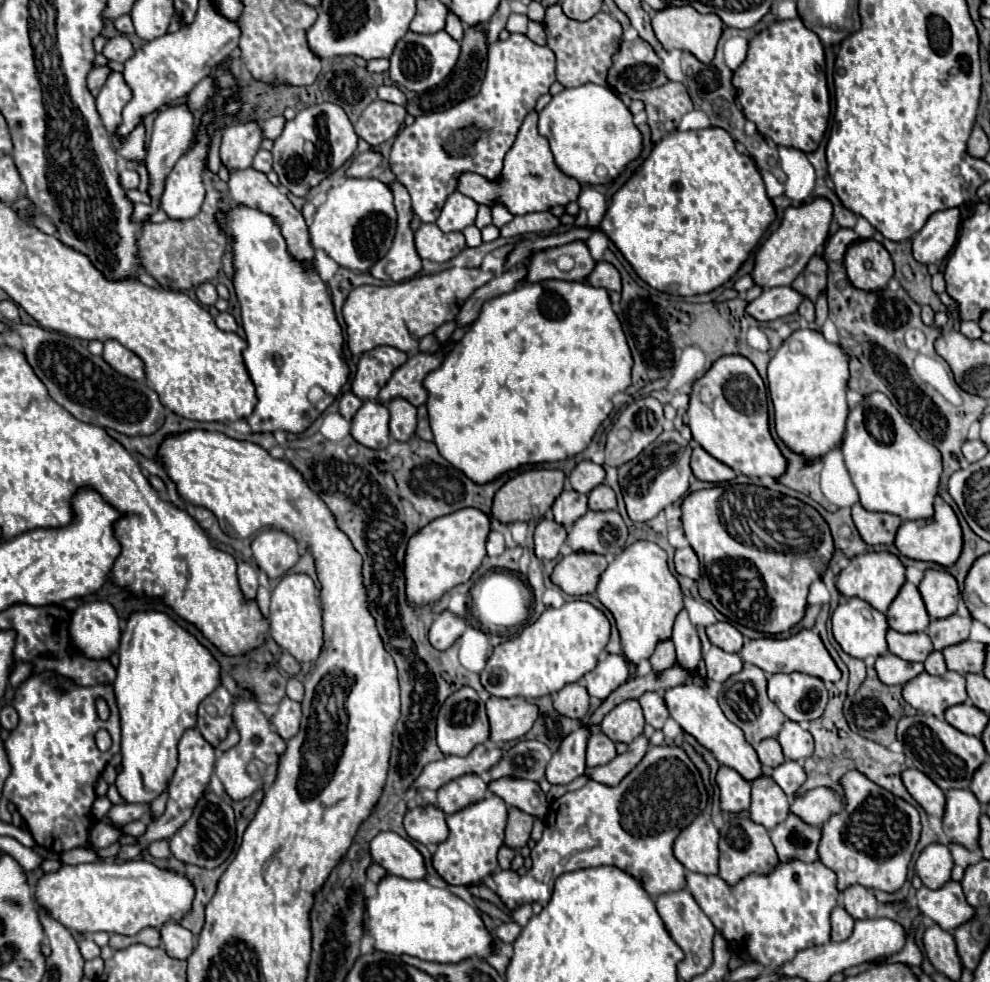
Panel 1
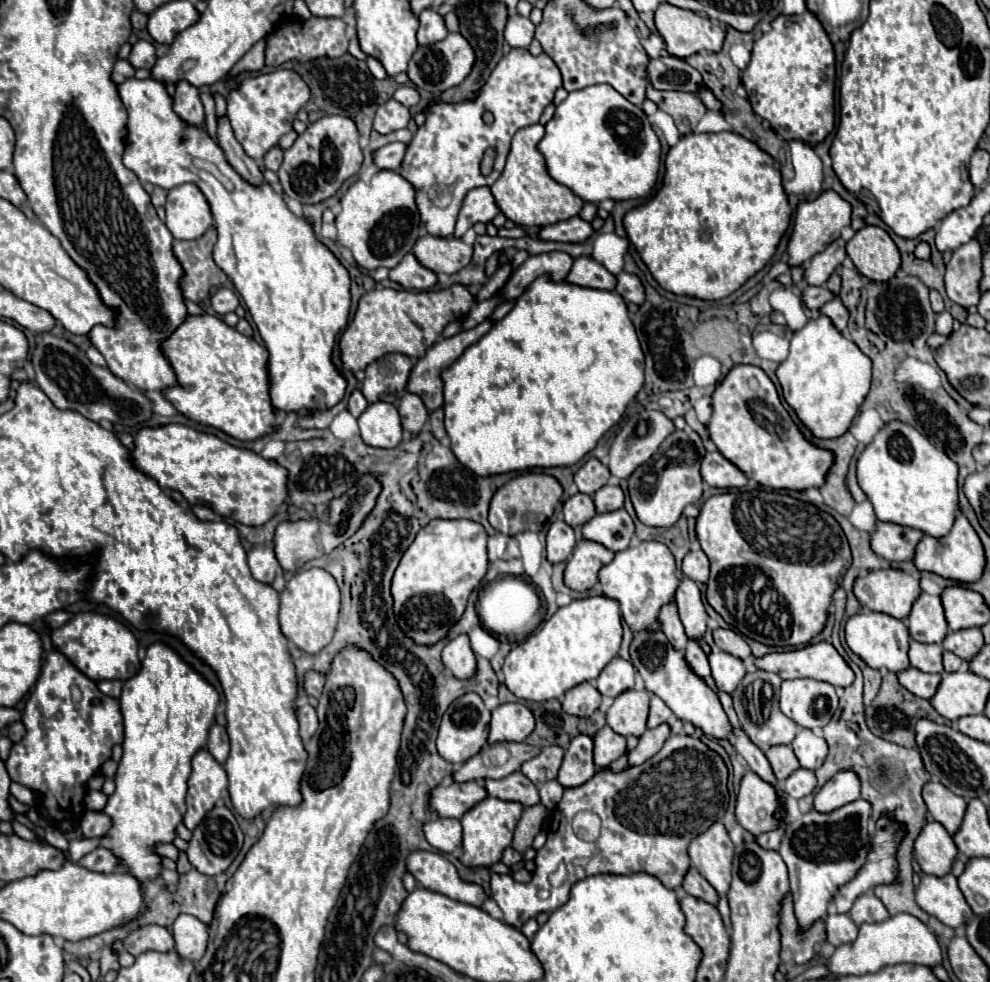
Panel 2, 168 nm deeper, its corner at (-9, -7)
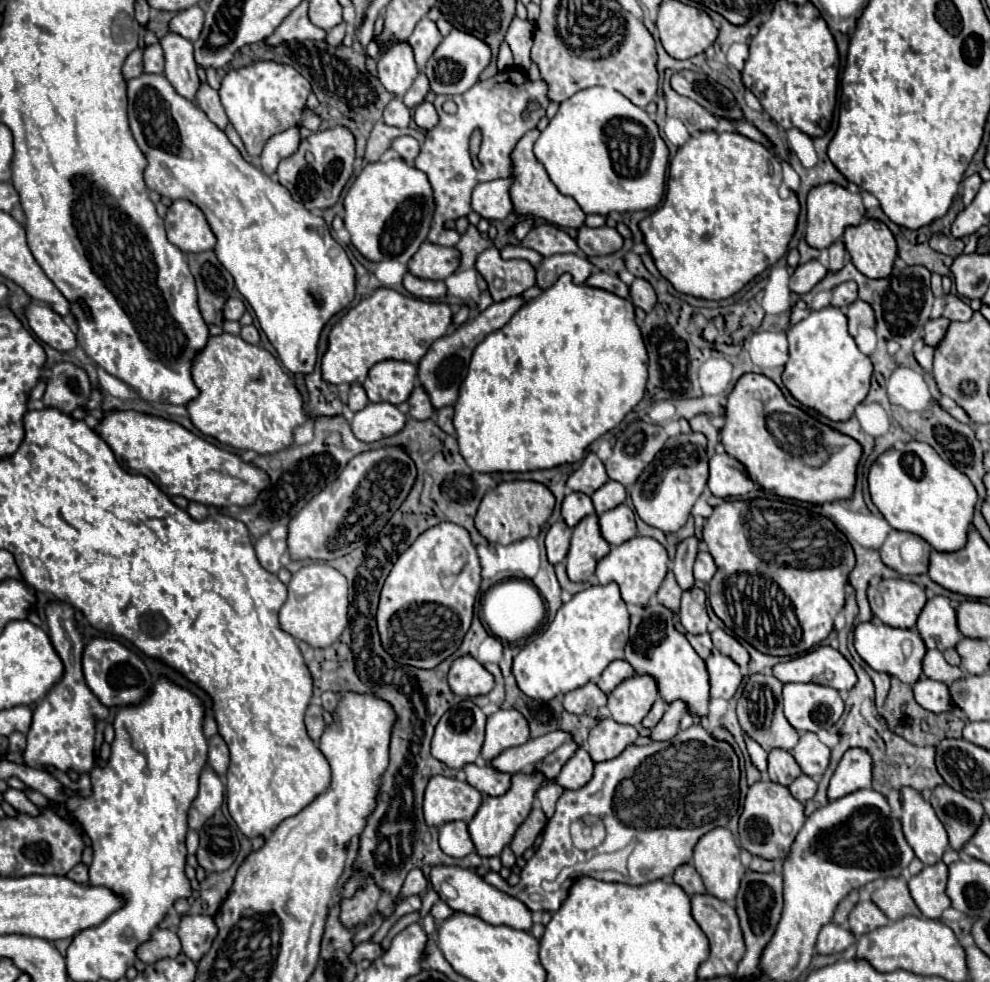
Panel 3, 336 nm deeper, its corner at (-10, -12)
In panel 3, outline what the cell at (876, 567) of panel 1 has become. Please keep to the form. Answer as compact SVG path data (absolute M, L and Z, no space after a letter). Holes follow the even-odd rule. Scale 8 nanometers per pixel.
M880 580L868 592L874 616L892 628L914 628L926 604L924 590L908 580Z

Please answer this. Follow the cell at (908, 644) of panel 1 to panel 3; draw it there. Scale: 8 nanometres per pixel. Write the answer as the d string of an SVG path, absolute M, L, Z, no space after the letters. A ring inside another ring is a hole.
M928 650L924 656L924 674L932 680L944 682L946 686L950 686L952 682L960 680L964 676L960 666L950 666L940 650Z

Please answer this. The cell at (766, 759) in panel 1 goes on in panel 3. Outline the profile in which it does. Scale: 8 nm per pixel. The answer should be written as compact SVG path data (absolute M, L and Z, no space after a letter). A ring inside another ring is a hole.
M772 750L768 754L768 778L776 784L790 786L802 774L794 756L786 750Z

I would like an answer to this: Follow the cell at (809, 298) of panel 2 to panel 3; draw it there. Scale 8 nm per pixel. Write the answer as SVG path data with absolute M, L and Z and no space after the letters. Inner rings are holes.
M842 282L840 286L834 288L834 296L832 296L832 306L840 306L842 310L846 310L854 300L858 298L858 286L856 282Z

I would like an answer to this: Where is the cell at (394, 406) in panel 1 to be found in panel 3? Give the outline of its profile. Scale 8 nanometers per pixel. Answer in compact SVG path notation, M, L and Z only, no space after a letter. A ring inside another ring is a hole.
M422 386L414 388L414 392L408 398L408 404L410 404L410 416L412 418L424 420L424 418L430 418L434 414L434 406L430 402L430 396Z

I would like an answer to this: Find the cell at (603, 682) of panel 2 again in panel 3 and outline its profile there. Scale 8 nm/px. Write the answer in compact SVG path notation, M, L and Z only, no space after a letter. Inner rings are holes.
M614 660L614 662L610 662L606 666L606 670L602 672L602 676L598 678L598 686L606 694L610 694L624 678L630 678L632 674L634 674L634 668L626 660Z

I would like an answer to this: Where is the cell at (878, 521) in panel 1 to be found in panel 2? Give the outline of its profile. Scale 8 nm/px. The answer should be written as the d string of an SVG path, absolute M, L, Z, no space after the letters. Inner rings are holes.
M877 521L871 535L871 549L887 561L909 561L913 559L915 545L921 537L923 533L917 529Z

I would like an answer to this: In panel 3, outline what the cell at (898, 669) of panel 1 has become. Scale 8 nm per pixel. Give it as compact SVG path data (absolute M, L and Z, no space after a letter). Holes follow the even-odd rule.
M922 676L912 688L914 688L916 702L920 702L920 706L924 706L930 712L938 714L938 712L954 712L954 710L958 710L952 704L948 686L942 684L942 682L936 682L936 680L930 680L930 678Z

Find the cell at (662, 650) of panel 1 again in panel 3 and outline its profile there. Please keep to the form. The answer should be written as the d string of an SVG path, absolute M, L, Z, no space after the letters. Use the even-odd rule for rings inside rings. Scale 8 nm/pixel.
M668 570L666 578L662 580L660 584L660 590L658 590L658 598L660 602L664 602L664 606L668 606L672 612L678 612L680 608L680 594L682 594L682 588L678 586L672 570Z

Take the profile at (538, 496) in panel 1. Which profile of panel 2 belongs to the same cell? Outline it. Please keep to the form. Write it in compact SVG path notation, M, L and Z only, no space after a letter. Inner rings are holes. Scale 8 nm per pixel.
M543 473L517 475L507 485L503 485L503 489L499 489L499 493L495 493L495 497L491 499L489 523L497 531L507 533L507 535L517 535L517 533L527 531L527 529L541 531L541 527L555 513L555 505L559 503L561 495L563 495L563 487L551 475L543 475Z

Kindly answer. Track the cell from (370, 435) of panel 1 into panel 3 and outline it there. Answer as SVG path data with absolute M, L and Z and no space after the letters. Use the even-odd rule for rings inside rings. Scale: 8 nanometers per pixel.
M370 402L366 408L354 414L350 426L356 438L360 438L362 442L376 442L400 432L404 422L406 416L394 404Z

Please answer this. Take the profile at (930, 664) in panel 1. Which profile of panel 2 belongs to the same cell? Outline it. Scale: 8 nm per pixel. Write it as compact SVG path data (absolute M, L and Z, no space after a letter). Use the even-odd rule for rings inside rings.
M945 651L945 653L943 653L943 667L945 667L945 671L953 673L953 671L959 671L963 665L965 665L965 663L963 663L955 653L951 653L951 651Z

